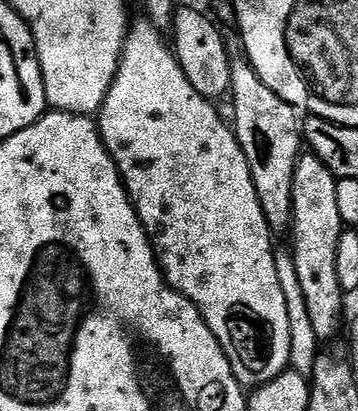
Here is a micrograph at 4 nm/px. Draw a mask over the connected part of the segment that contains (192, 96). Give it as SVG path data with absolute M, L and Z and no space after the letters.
M139 18L138 21L131 23L129 25L127 34L126 34L126 44L122 47L122 57L120 58L120 62L118 63L118 73L116 74L116 78L112 82L112 86L108 90L108 94L104 98L104 102L102 103L102 109L96 114L96 123L98 125L98 133L102 136L102 141L104 142L104 146L108 150L108 154L113 158L116 162L116 166L118 167L118 172L122 176L122 184L126 188L126 192L130 195L130 200L134 204L135 210L138 211L138 217L140 218L140 222L142 223L142 228L146 231L146 236L150 239L150 245L154 248L154 257L157 258L158 264L162 267L162 273L164 274L164 278L174 287L176 291L180 294L184 294L184 298L188 298L198 307L200 310L200 314L204 318L204 322L208 326L208 330L212 330L212 334L216 338L216 342L220 342L220 346L224 350L224 354L228 358L228 366L232 366L232 374L236 378L236 382L241 384L243 389L253 390L255 388L259 388L260 386L264 386L268 382L272 382L272 378L276 378L280 375L281 372L287 371L291 367L290 365L290 351L292 350L292 337L291 331L289 329L289 320L288 320L288 307L287 303L284 300L284 293L280 288L280 281L277 278L277 270L276 270L276 262L274 261L274 251L276 249L275 242L270 241L272 239L272 233L270 231L270 227L268 226L268 222L264 218L264 210L260 206L260 198L256 194L256 186L252 182L252 170L248 170L248 158L244 158L244 150L240 150L240 142L234 136L234 129L231 127L229 123L226 124L222 121L222 116L217 112L216 109L213 108L211 101L207 99L207 97L202 96L197 90L196 86L192 86L192 82L188 82L188 78L184 74L184 70L178 64L178 58L174 55L171 45L169 43L166 44L164 41L163 33L159 32L157 28L154 27L153 24L150 23L149 20L145 18Z

